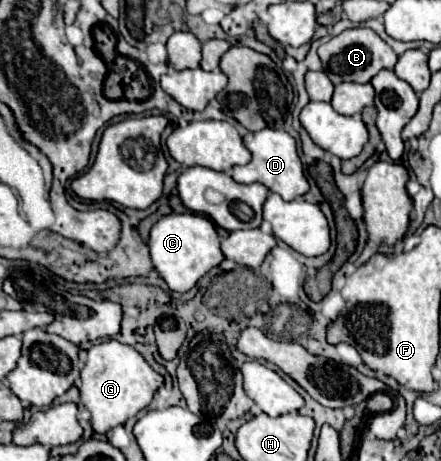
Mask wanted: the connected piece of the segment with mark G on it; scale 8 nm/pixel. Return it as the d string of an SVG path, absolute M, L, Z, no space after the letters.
M106 340L102 344L92 346L82 368L80 398L92 414L90 422L94 432L106 434L108 430L122 426L128 418L136 416L152 402L152 396L162 384L164 378L158 372L154 372L150 364L132 346L120 344L118 340Z

